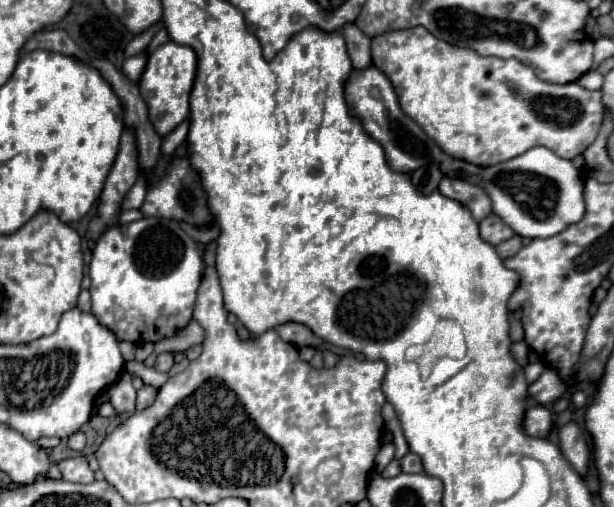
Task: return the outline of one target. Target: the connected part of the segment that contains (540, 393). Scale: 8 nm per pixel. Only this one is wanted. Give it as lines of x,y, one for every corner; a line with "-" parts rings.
548,367
542,377
528,387
528,395
536,399
540,405
550,405
556,399
560,399
568,391
568,383
560,377
560,373
552,367

